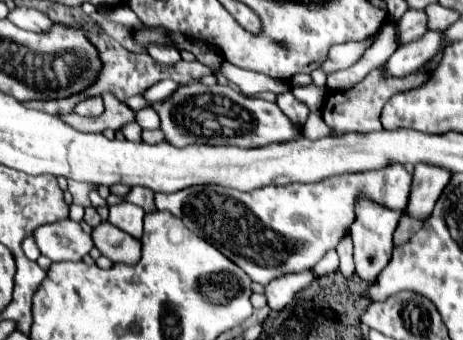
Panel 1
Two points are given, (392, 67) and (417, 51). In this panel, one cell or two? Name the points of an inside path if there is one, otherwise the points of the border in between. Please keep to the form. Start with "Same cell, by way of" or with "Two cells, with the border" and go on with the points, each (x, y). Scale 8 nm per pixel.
Same cell, by way of (400, 55)

